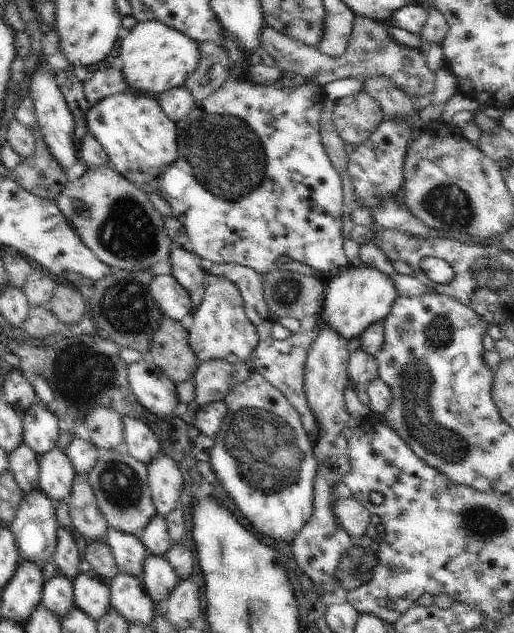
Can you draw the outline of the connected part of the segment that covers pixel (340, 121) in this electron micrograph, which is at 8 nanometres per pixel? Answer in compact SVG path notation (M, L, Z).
M361 89L336 101L332 119L337 134L345 142L359 146L381 122L381 112L379 103Z

